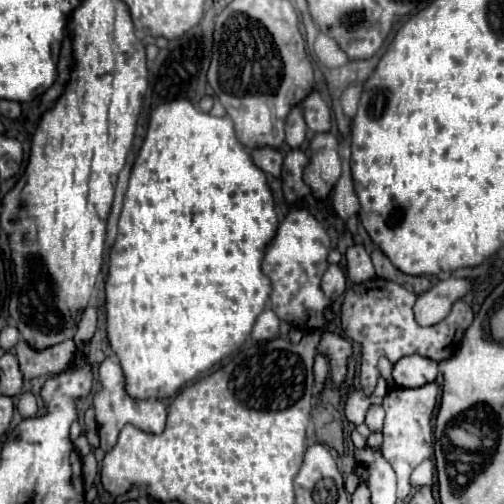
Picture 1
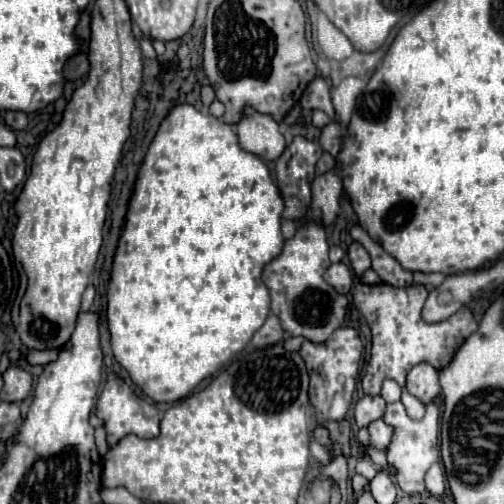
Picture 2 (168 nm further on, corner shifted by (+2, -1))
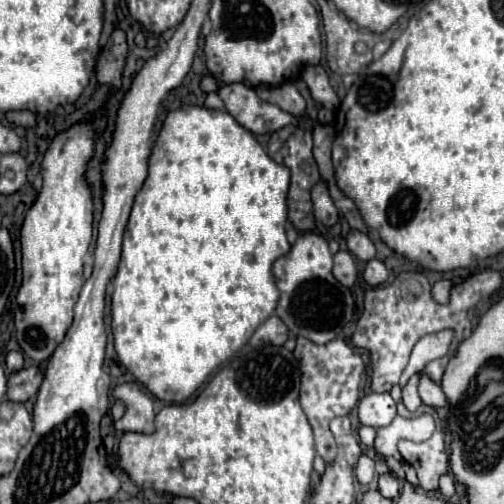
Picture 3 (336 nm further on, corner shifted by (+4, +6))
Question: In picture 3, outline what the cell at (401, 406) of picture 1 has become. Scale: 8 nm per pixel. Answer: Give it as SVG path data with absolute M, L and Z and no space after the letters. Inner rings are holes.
M398 403L398 415L404 417L416 417L422 413L430 413L436 419L436 431L434 435L424 443L412 443L412 441L400 441L398 451L404 461L408 461L418 475L418 483L424 491L438 489L438 477L448 471L448 451L444 445L444 433L440 427L440 419L436 411L428 405L418 407L416 413L410 413L404 403Z

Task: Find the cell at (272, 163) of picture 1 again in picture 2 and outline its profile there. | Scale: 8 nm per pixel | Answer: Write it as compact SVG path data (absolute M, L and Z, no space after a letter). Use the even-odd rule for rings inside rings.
M244 108L244 116L236 124L236 130L240 146L264 160L276 160L286 148L280 126L270 114L260 114L252 108Z

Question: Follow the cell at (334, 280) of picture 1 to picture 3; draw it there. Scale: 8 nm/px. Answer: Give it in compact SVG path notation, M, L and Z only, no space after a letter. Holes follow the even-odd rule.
M338 251L334 255L334 269L332 269L334 277L346 285L346 287L352 287L356 277L358 277L358 271L356 271L356 265L354 265L354 259L348 251Z

